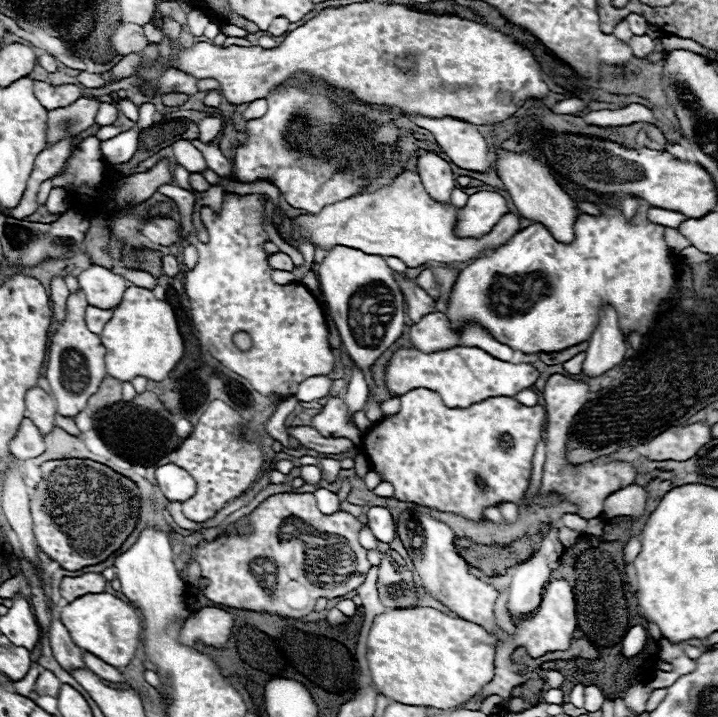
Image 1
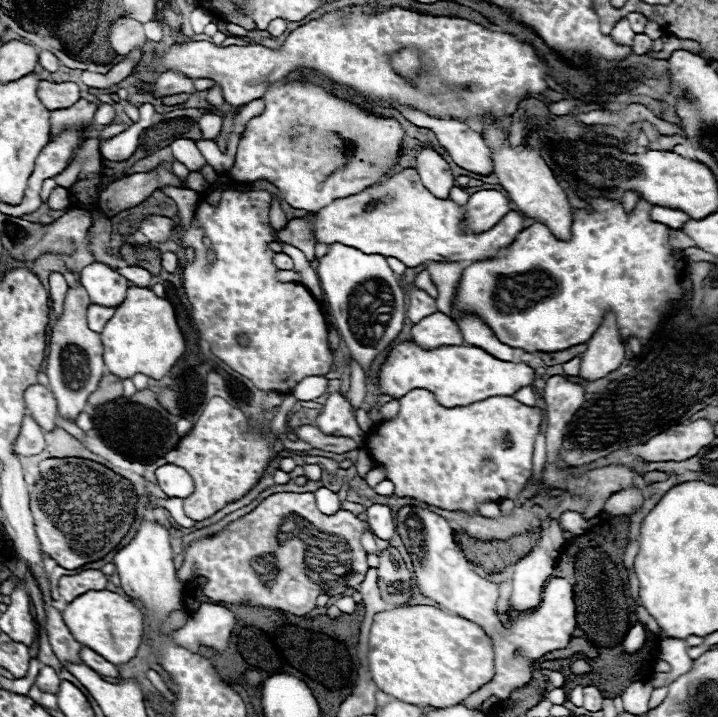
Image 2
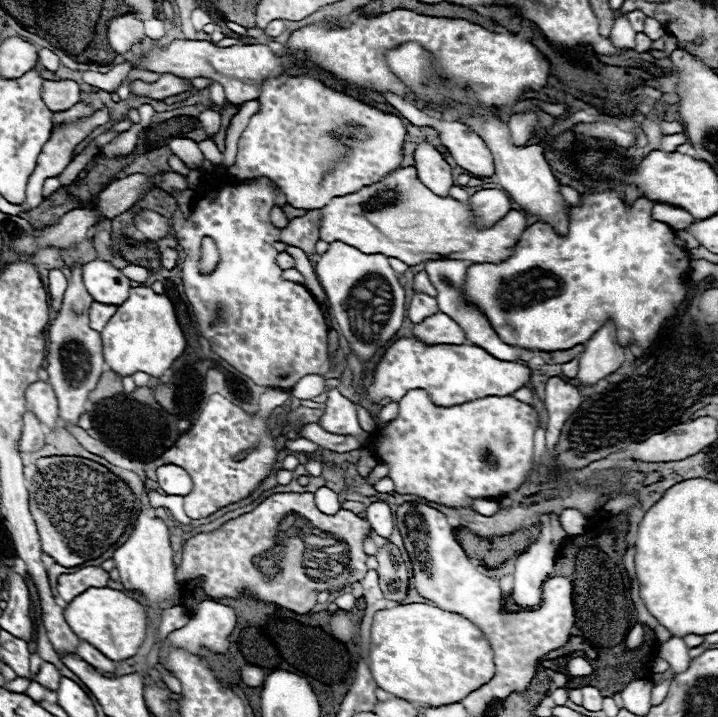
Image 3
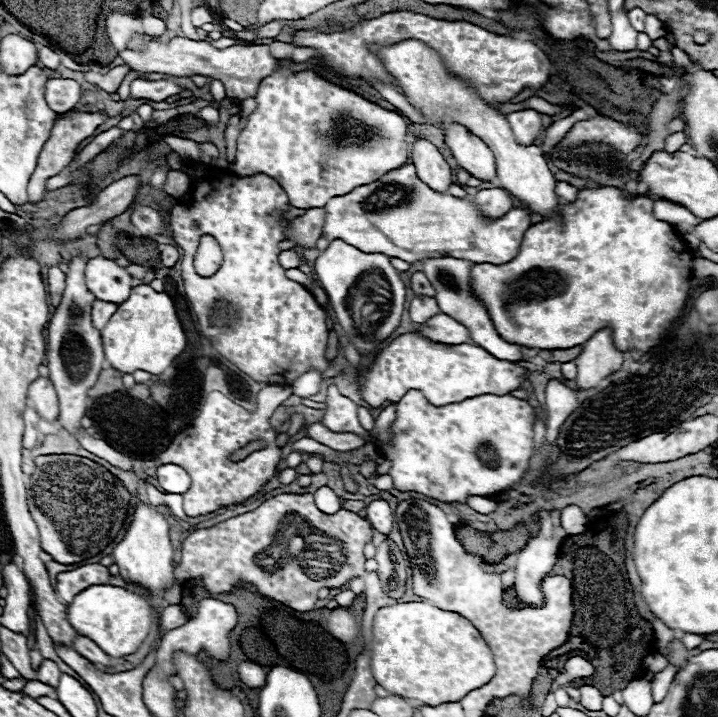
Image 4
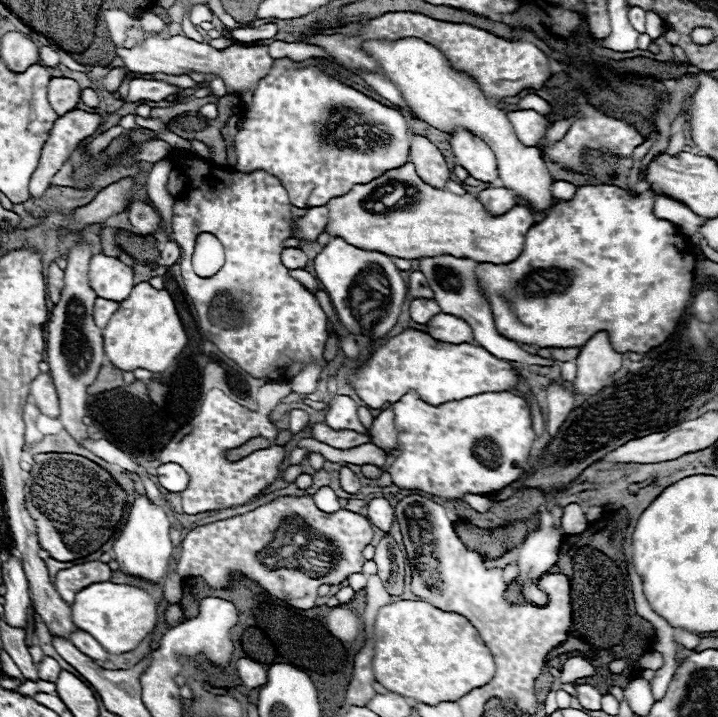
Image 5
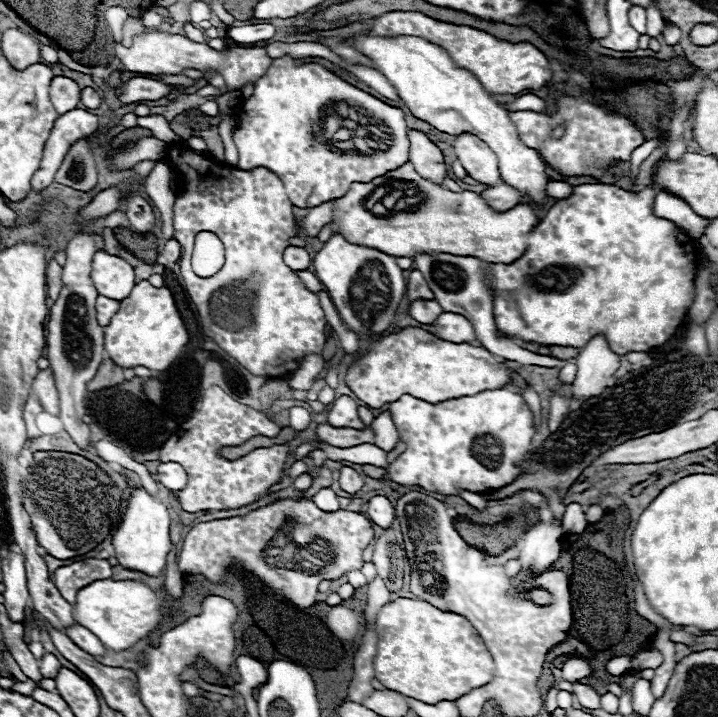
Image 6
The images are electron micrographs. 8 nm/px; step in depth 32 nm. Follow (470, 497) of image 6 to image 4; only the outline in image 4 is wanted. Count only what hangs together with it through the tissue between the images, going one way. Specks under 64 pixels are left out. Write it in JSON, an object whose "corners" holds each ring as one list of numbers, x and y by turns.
{"corners":[[468,496,468,506,480,514,490,514,496,510,496,502,484,496]]}

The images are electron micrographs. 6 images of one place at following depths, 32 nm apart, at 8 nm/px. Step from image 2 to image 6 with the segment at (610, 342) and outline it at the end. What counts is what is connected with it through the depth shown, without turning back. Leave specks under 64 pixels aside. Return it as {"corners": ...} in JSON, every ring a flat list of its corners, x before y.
{"corners":[[596,336,580,350,576,366,578,374,572,382,572,398,588,400,606,390,606,380,620,366,620,356,608,348,604,336]]}

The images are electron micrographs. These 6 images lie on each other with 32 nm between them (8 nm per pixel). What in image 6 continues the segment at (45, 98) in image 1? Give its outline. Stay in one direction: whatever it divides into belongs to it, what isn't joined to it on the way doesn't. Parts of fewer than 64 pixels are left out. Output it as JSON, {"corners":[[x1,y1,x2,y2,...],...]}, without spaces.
{"corners":[[56,76,50,84,50,98,58,114,74,110,80,102,80,88,74,80,66,76]]}

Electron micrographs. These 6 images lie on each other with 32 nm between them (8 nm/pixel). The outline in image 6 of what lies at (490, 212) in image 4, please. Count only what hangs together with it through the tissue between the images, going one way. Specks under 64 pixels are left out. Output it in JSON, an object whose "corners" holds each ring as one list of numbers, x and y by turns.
{"corners":[[498,184,498,186,492,186,492,188,486,188,482,192,482,198,494,208,494,210,500,210,504,212,506,208,514,208,514,204,520,204,524,194,520,194,516,188,508,186,508,184]]}

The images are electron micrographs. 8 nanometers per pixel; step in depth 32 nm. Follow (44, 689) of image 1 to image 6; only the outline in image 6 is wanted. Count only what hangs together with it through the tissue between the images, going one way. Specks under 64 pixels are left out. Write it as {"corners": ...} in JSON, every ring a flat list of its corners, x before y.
{"corners":[[46,652,46,654,40,658,38,666,40,666,40,672,42,672,44,678,56,678,56,674,58,674,58,670,60,670,58,658,56,658,54,654,50,654,50,652]]}

